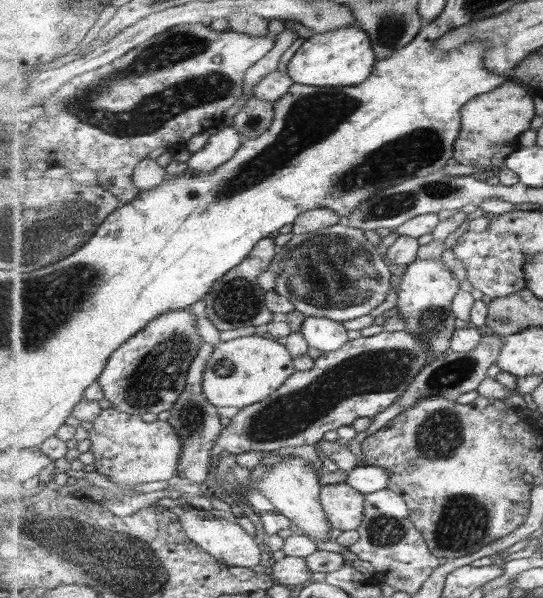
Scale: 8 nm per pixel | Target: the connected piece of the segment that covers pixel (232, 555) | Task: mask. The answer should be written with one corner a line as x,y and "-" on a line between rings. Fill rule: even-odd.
195,507
185,510
179,517
186,535
200,547
209,551
217,558
217,561
223,561
234,567
240,566
251,569
255,568
257,564
263,564
266,560
263,549
255,542
255,537
249,534
239,523
215,517
209,511

